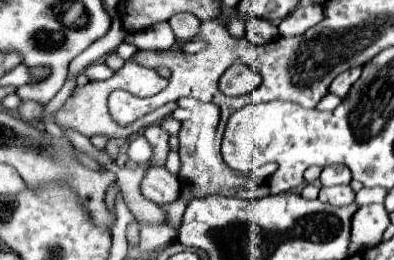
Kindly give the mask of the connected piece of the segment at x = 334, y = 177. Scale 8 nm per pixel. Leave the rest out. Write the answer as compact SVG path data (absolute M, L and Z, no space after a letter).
M333 163L323 167L321 175L319 175L321 185L349 185L351 181L351 171L347 167L343 167L341 163Z

